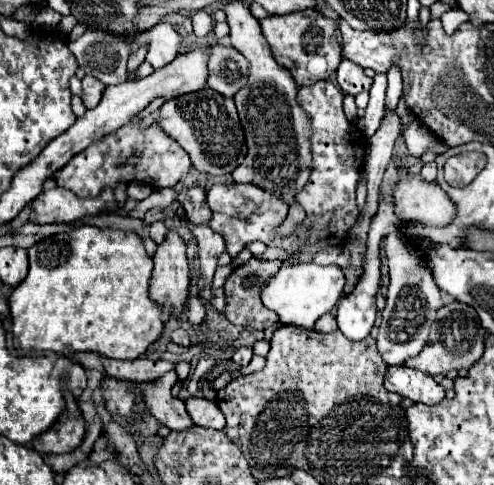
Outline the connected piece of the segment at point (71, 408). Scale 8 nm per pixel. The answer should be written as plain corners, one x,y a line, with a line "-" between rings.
66,392
64,400
66,400
66,410
60,414
60,418
32,442
34,450
40,454
72,452
74,448
80,446
84,438
84,420
80,416
74,396

